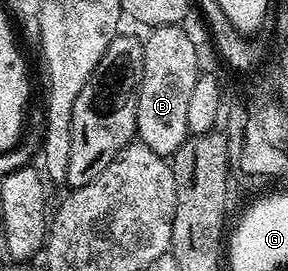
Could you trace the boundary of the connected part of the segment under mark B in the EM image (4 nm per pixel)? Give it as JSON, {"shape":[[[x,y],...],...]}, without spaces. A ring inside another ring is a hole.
{"shape":[[[162,24],[149,32],[152,33],[144,40],[140,89],[136,91],[136,136],[139,143],[150,146],[150,150],[154,150],[159,156],[171,158],[178,146],[182,146],[182,142],[186,142],[190,135],[186,114],[190,111],[190,94],[194,91],[194,82],[201,71],[200,56],[196,53],[196,44],[192,41],[191,34],[180,24]]]}

